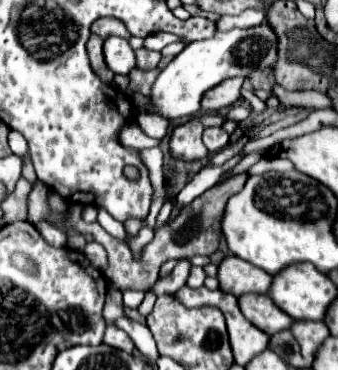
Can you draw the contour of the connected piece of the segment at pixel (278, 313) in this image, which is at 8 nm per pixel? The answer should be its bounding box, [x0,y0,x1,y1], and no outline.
[238,294,292,336]

